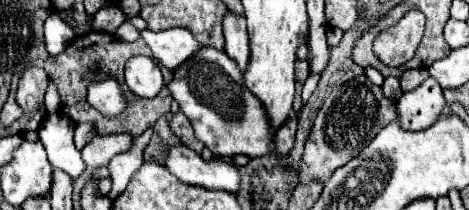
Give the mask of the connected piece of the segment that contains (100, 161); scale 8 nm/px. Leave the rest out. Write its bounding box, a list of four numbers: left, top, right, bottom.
[81,133,133,168]

